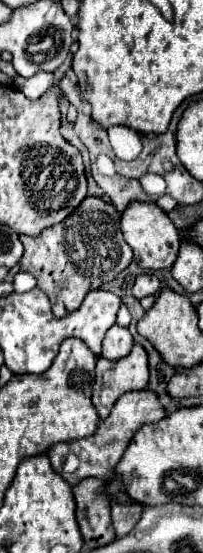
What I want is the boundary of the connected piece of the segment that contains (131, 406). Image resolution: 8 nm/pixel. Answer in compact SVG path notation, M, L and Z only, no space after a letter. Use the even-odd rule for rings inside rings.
M142 389L142 391L128 391L124 393L116 405L112 407L110 415L98 423L98 429L94 435L86 437L86 439L76 439L76 441L66 441L66 443L56 443L48 449L48 459L54 467L56 473L60 473L70 485L76 485L80 479L84 477L98 477L102 481L112 481L114 479L114 469L120 461L120 457L126 451L128 441L132 439L134 431L140 429L144 423L156 423L160 419L166 417L166 411L160 403L160 395L156 391L150 389ZM68 453L74 453L80 461L78 469L74 473L66 473L64 471L64 459Z

